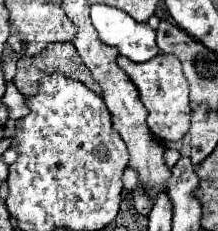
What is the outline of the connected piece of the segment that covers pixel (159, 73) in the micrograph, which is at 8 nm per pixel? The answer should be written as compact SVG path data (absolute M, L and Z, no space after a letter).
M156 55L150 61L134 63L126 57L116 59L118 67L132 79L140 91L140 99L148 109L148 127L162 143L182 139L190 129L190 101L188 101L188 83L182 73L182 65L174 55Z

